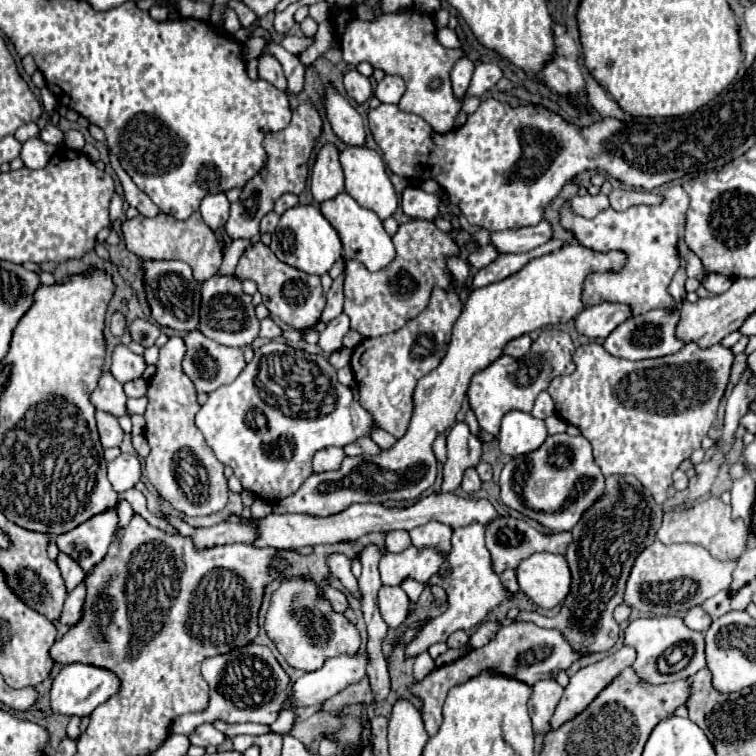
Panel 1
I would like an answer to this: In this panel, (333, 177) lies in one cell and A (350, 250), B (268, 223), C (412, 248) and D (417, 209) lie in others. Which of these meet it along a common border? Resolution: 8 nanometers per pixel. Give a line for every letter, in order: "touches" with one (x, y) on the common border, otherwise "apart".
A: touches (331, 198)
B: apart
C: apart
D: apart

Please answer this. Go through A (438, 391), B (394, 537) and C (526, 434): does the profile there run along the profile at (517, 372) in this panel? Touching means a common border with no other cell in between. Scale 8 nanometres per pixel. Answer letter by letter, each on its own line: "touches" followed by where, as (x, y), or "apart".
A: touches (478, 372)
B: apart
C: touches (508, 412)

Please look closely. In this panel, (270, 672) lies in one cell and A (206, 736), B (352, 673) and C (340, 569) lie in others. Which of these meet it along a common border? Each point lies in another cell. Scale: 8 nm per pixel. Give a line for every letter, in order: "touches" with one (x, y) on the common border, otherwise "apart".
A: touches (200, 724)
B: touches (290, 696)
C: apart

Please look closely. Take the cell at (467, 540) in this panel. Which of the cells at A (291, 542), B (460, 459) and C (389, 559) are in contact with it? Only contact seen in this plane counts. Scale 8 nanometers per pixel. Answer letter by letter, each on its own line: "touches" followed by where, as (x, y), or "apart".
A: touches (470, 524)
B: apart
C: touches (416, 580)

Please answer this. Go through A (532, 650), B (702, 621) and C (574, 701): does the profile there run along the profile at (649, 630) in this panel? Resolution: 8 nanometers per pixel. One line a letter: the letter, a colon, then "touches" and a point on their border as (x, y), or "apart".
A: apart
B: touches (689, 627)
C: touches (635, 650)

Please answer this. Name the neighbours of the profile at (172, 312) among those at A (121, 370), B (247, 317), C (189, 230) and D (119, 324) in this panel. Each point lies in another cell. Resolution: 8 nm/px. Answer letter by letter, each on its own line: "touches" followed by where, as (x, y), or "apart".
A: apart
B: touches (199, 305)
C: touches (179, 260)
D: apart

